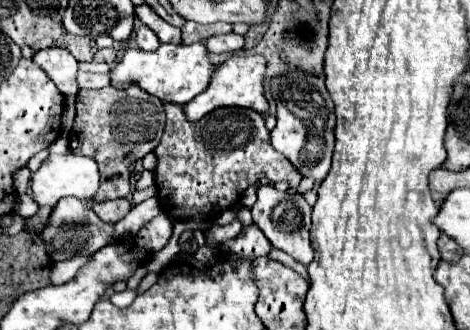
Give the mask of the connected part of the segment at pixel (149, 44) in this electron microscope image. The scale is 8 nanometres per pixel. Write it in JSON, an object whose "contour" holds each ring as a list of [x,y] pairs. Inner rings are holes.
{"contour":[[[140,26],[136,30],[136,44],[142,50],[156,50],[160,46],[160,40],[158,40],[158,36],[148,26]]]}

